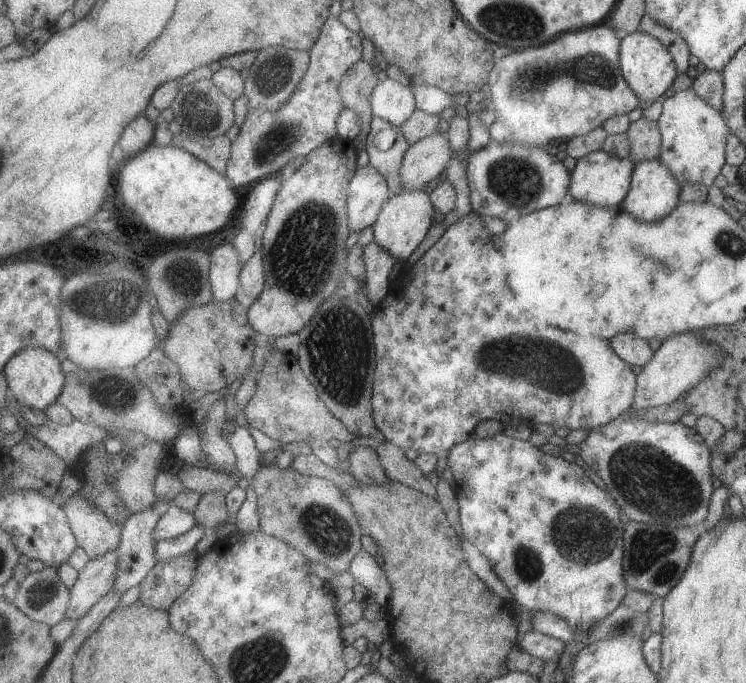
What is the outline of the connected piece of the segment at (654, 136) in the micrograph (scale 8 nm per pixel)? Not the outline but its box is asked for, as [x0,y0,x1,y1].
[627,119,660,164]

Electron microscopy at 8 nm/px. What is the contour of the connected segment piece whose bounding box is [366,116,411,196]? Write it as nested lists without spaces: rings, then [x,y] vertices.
[[[373,117],[366,142],[369,164],[377,167],[387,177],[392,196],[403,193],[401,166],[410,146],[399,126],[381,117]]]

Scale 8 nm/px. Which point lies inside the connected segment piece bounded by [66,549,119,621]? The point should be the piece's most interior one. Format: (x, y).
(96, 581)

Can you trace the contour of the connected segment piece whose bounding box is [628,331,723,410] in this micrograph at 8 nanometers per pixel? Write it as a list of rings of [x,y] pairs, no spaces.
[[[693,331],[667,337],[653,352],[651,359],[642,367],[635,380],[635,394],[628,410],[649,410],[659,405],[669,405],[685,396],[711,368],[721,364],[719,346],[695,336]]]

